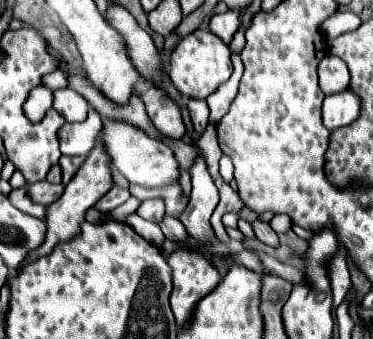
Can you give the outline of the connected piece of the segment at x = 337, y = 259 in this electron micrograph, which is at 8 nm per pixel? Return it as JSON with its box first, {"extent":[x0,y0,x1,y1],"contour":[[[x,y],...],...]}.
{"extent":[327,253,351,307],"contour":[[[335,253],[327,263],[329,263],[327,275],[329,275],[329,281],[331,281],[331,291],[333,291],[333,307],[339,307],[343,303],[343,299],[347,297],[347,291],[351,289],[351,277],[349,277],[349,271],[347,271],[345,255]]]}

